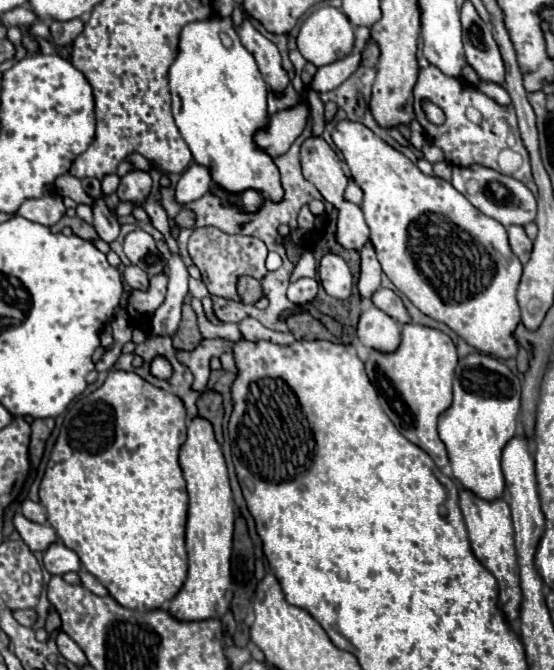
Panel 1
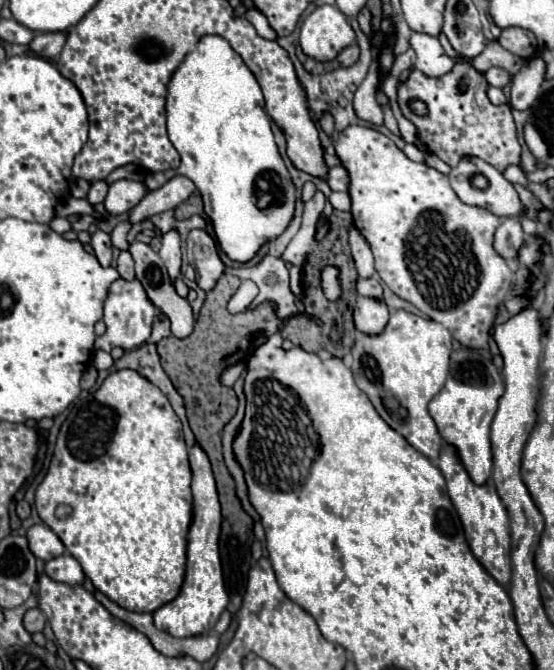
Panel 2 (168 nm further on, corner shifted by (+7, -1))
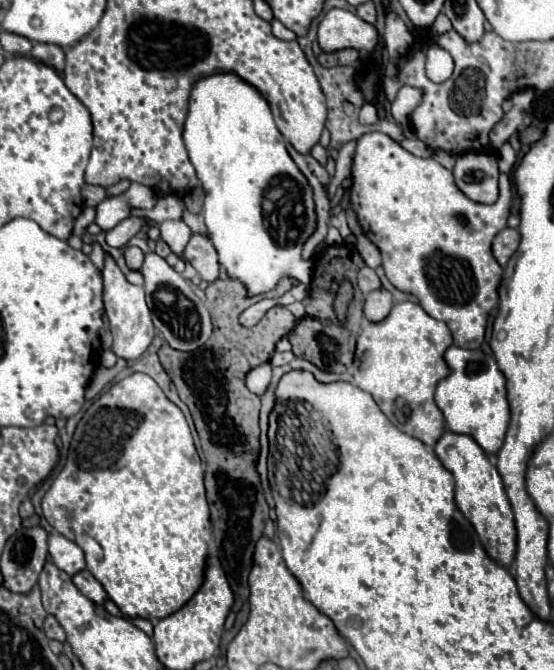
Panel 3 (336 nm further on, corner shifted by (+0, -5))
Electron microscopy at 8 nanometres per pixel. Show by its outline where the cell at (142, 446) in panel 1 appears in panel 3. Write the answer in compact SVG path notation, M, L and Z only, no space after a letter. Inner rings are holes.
M146 373L128 375L90 405L74 431L64 469L42 499L42 511L60 535L82 547L88 571L130 619L164 619L186 605L204 583L212 533L202 461L184 413Z

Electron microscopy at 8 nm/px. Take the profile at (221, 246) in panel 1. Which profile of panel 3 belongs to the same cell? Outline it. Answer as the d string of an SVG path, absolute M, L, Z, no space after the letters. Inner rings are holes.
M196 233L184 249L184 259L202 275L204 281L212 283L212 281L218 279L220 263L218 263L216 249L214 249L212 241L208 239L208 235Z

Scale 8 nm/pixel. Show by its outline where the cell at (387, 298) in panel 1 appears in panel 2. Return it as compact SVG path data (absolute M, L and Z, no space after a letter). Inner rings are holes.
M359 279L357 281L357 293L363 297L383 299L383 289L381 289L381 283L377 279Z

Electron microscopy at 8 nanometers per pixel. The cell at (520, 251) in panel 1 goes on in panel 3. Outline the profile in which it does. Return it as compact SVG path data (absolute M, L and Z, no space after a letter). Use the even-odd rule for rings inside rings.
M502 229L494 241L492 241L492 255L496 257L496 261L504 267L508 263L508 259L512 257L512 253L516 251L516 245L520 243L520 233L516 229Z

